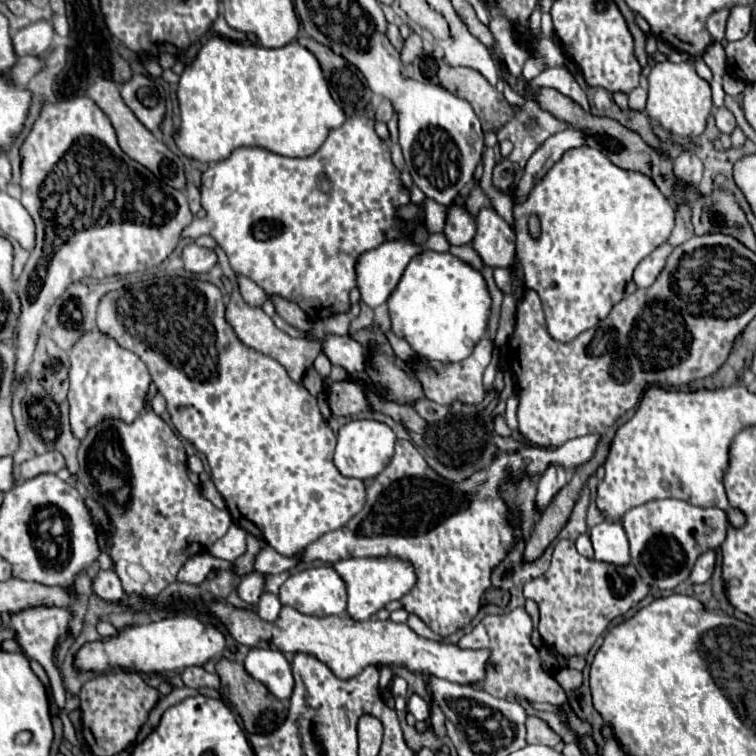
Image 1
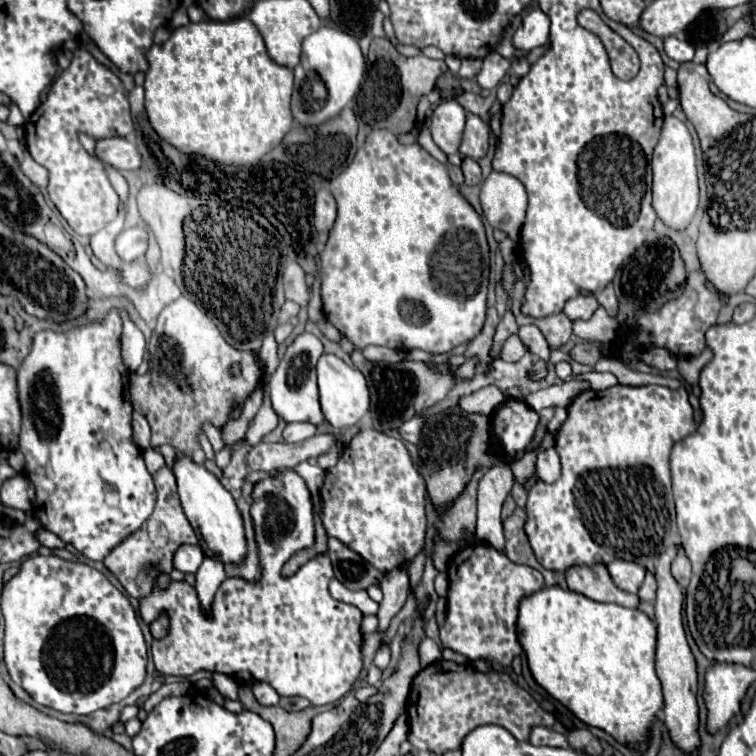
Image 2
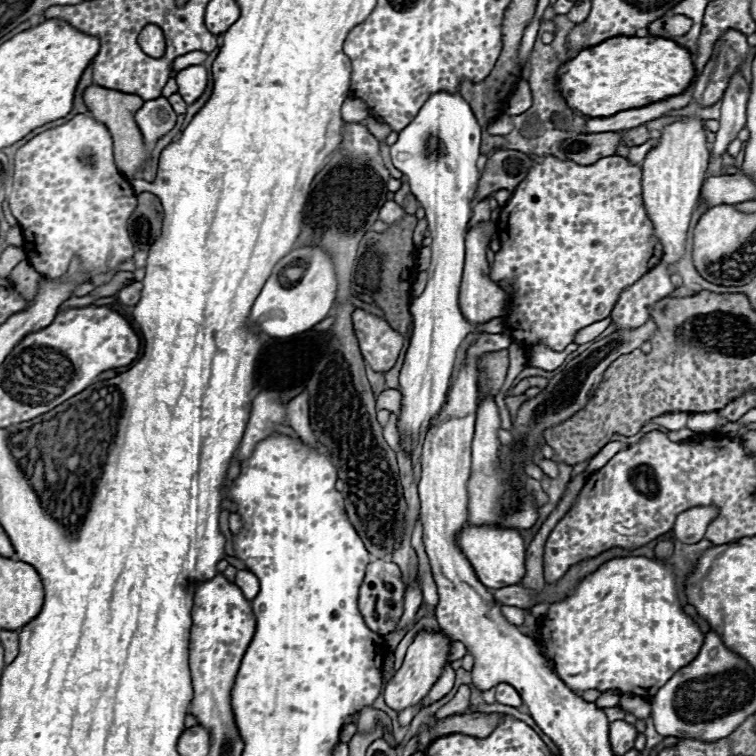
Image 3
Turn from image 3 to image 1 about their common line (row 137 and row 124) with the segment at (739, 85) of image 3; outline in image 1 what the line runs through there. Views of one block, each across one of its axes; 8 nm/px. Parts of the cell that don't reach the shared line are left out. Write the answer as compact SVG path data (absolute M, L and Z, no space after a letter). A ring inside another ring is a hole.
M724 106L716 108L714 116L716 116L716 126L718 126L720 132L724 132L724 134L732 134L734 132L736 118L734 118L734 114L728 108L724 108Z

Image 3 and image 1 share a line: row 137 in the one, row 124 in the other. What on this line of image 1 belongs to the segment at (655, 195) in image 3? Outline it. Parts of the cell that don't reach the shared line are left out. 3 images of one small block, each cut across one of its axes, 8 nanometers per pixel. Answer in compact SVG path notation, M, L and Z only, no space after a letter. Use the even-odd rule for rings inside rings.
M658 62L648 74L648 100L646 114L660 122L662 128L678 136L700 136L712 110L712 88L696 74L690 62Z

